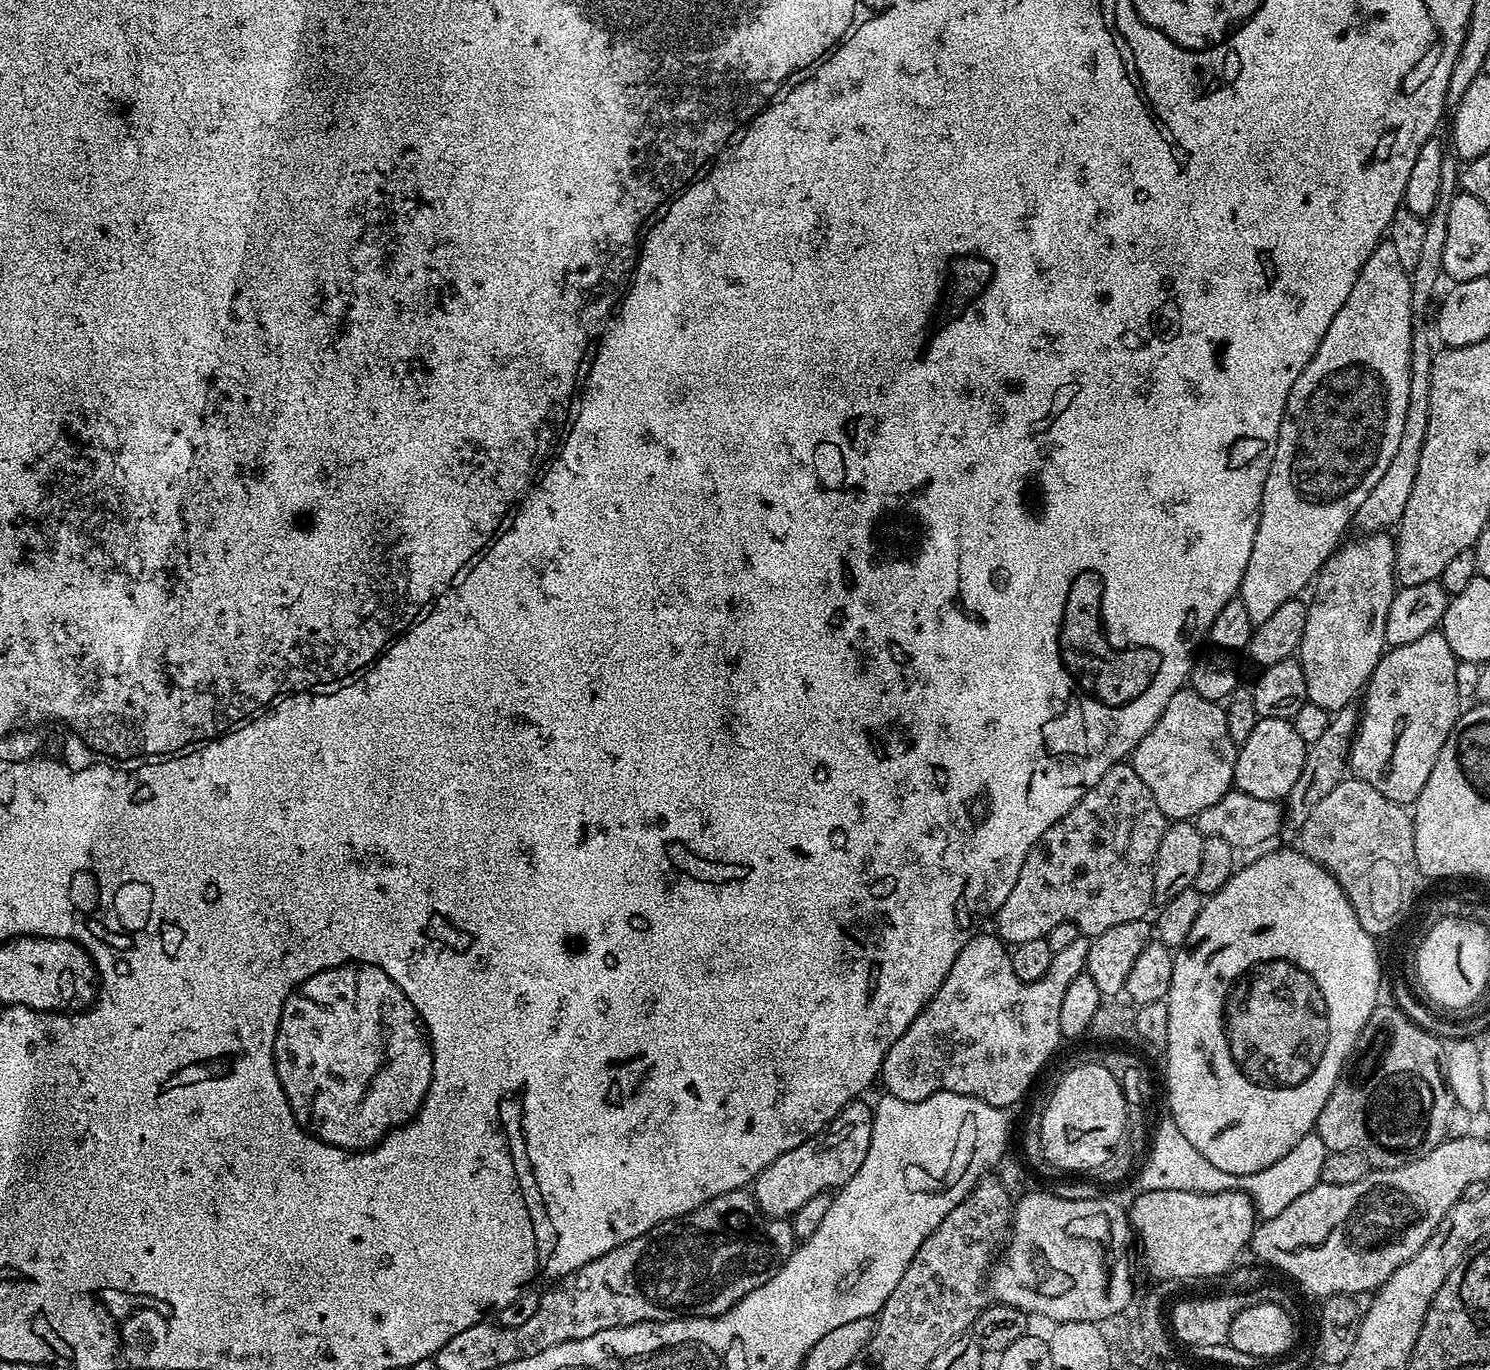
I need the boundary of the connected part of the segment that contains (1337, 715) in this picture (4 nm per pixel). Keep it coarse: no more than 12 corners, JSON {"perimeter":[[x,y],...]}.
{"perimeter":[[1355,703],[1331,713],[1286,798],[1292,834],[1350,772]]}

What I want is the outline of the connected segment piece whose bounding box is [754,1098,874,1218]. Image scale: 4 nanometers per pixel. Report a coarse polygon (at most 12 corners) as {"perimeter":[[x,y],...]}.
{"perimeter":[[857,1098],[756,1175],[756,1205],[791,1218],[839,1190],[870,1150]]}

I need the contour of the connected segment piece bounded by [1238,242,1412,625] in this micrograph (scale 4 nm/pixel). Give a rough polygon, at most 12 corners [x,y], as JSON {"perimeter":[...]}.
{"perimeter":[[1382,242],[1286,398],[1238,598],[1295,600],[1401,445],[1411,278]]}

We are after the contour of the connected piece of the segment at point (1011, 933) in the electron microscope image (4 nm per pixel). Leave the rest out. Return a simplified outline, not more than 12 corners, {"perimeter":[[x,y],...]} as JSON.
{"perimeter":[[1131,763],[1026,854],[1009,946],[1153,907],[1169,819]]}

